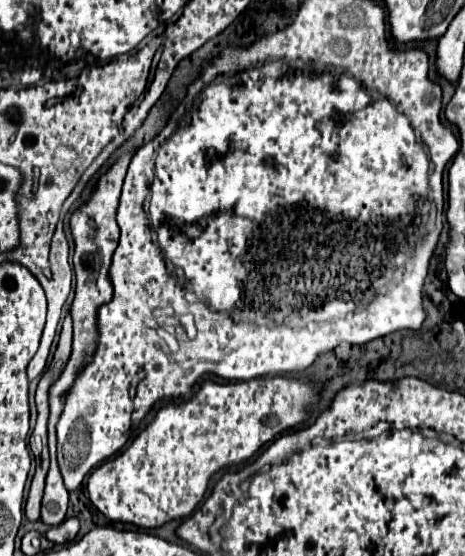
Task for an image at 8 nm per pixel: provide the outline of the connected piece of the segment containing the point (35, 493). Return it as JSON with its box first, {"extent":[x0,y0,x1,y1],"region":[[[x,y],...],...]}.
{"extent":[24,467,44,521],"region":[[[38,467],[38,473],[36,477],[32,479],[32,485],[30,485],[30,493],[28,493],[28,499],[26,499],[26,507],[24,507],[24,513],[26,513],[26,519],[28,521],[38,521],[40,519],[40,501],[42,501],[42,493],[44,493],[44,485],[42,485],[42,479],[44,477],[44,469]]]}

